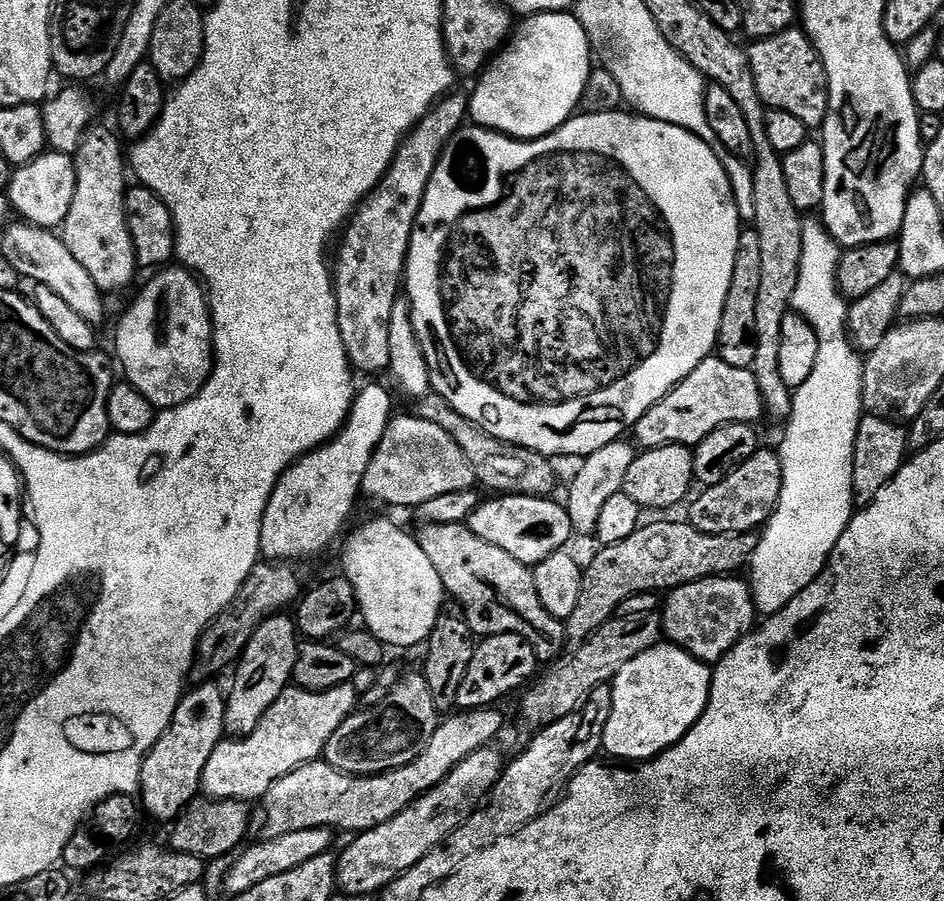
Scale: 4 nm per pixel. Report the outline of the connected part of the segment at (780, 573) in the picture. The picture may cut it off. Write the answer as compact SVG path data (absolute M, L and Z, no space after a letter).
M805 223L802 234L802 266L798 274L798 290L794 290L792 308L818 334L818 362L810 378L792 394L792 415L786 421L788 429L784 432L784 441L778 445L782 462L782 494L776 503L776 510L768 519L766 527L759 533L760 545L752 556L750 587L752 600L756 603L757 613L765 617L773 616L791 602L810 582L818 578L820 571L828 564L838 538L854 515L854 493L852 491L852 467L856 435L864 412L862 398L862 378L864 377L864 360L861 353L852 347L848 334L849 301L840 293L836 281L838 262L842 249L836 239L829 234L823 223Z

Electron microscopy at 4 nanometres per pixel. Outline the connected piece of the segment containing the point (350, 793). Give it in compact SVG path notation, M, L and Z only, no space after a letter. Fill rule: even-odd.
M489 706L460 710L441 719L434 730L434 738L430 738L430 746L426 746L414 762L393 772L383 772L380 776L351 776L330 766L323 758L303 764L286 778L274 782L259 801L258 812L260 808L264 815L263 835L273 840L278 838L278 834L295 834L298 830L315 828L359 834L374 826L382 826L382 822L390 822L390 818L402 814L402 810L420 796L438 787L463 760L495 741L492 739L504 728L504 716L498 709Z

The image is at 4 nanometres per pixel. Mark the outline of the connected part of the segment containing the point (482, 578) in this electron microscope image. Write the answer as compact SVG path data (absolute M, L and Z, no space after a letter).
M467 523L425 524L419 531L422 550L426 550L426 558L434 562L445 593L457 600L453 601L477 637L518 634L530 642L541 665L551 665L565 655L565 621L554 619L542 606L536 591L530 590L533 569L529 565L510 558L506 550L498 550L498 546L490 546L490 542L482 542L478 534L468 529Z

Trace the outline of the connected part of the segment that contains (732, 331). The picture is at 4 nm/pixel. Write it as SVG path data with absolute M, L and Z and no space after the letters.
M755 230L741 231L738 250L734 258L734 274L730 278L730 290L722 310L722 322L718 326L715 351L720 359L730 362L730 366L751 368L756 353L756 324L758 286L762 275L762 254L758 234Z

